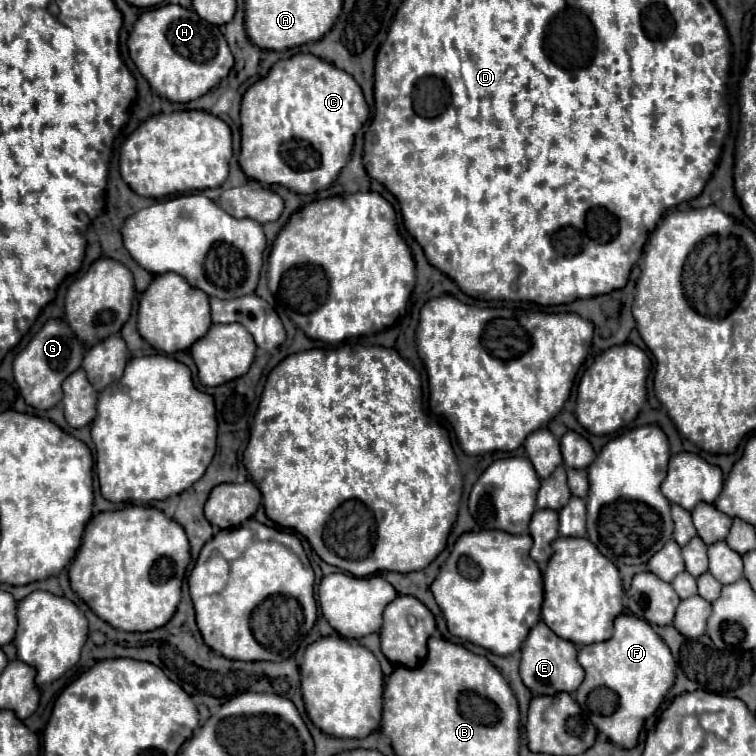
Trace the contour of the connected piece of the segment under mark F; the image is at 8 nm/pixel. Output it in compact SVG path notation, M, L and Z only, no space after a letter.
M622 613L614 621L614 635L604 643L584 645L578 663L586 671L574 699L608 739L620 747L634 747L644 721L658 711L674 683L674 657L654 629L634 615Z

